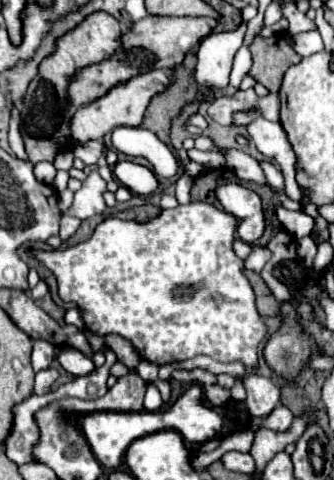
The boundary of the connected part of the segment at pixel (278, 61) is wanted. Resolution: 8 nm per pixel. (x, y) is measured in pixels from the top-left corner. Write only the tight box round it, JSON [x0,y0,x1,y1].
[249,33,301,93]

